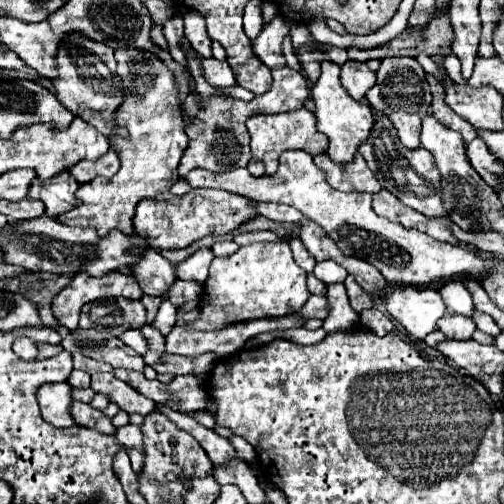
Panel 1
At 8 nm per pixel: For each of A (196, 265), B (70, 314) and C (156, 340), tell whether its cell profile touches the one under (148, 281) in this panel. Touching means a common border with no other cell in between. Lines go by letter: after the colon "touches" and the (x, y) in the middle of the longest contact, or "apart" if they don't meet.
A: touches (176, 273)
B: touches (138, 282)
C: apart

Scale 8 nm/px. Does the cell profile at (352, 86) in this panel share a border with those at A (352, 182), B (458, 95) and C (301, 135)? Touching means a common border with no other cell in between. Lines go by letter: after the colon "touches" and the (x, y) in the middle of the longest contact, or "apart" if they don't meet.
A: apart
B: apart
C: apart

